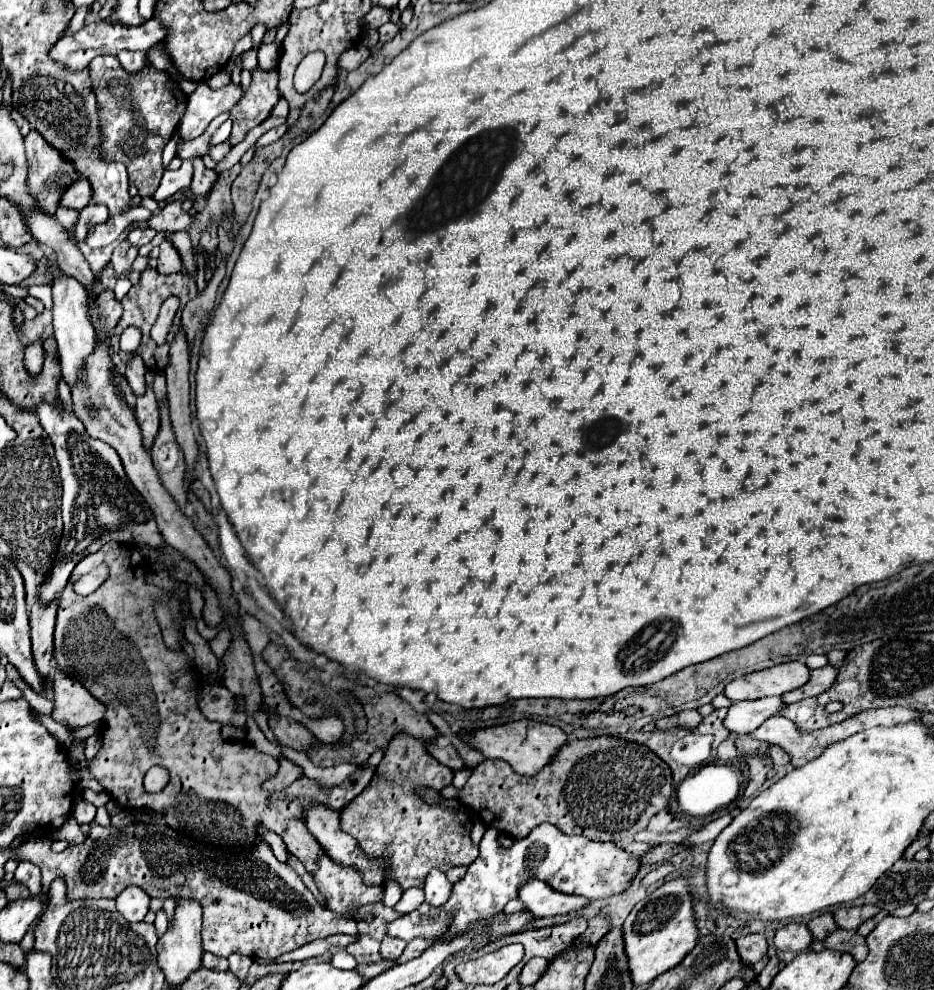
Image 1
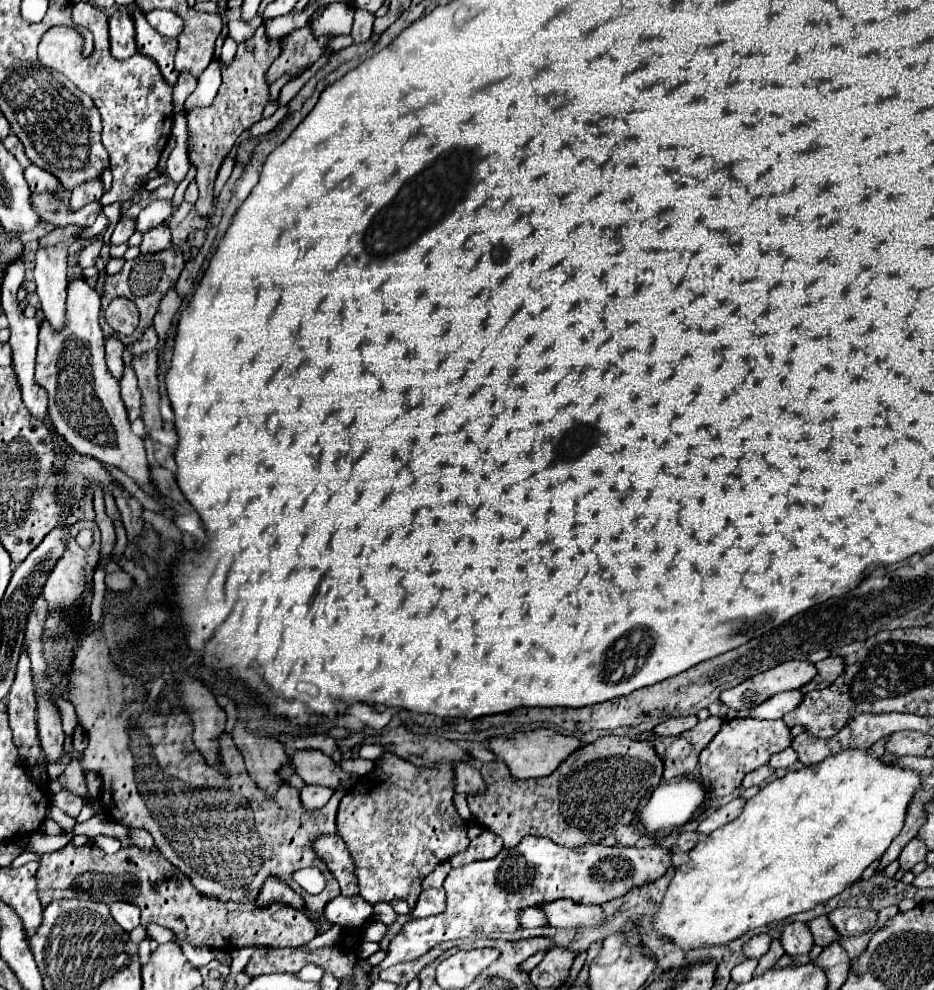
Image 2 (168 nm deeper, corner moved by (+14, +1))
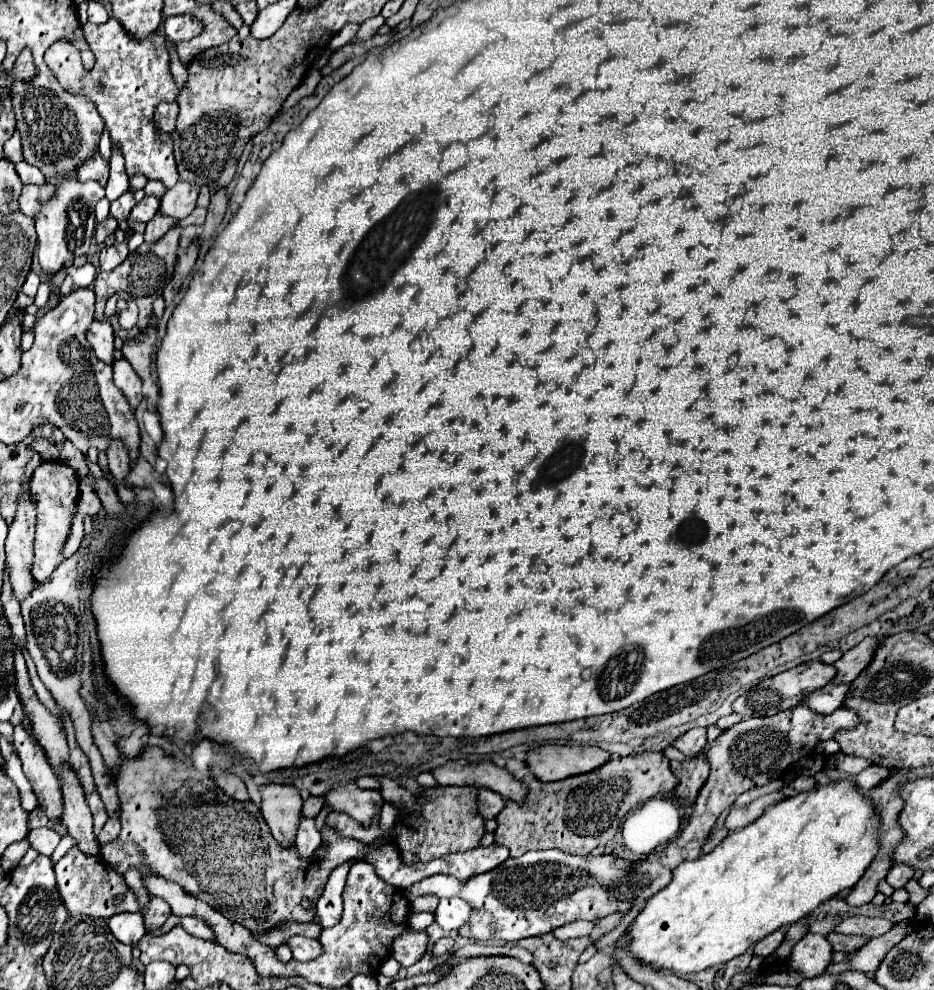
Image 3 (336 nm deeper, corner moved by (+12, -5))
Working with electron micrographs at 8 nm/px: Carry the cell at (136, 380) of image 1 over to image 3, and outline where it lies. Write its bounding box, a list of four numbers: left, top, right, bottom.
[88,322,114,364]

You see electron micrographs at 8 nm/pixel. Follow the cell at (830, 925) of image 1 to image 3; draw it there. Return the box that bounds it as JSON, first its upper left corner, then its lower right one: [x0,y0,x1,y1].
[826,932,868,952]

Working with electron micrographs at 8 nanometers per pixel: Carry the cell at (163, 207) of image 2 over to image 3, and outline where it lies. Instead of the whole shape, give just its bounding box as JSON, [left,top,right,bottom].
[158,182,200,220]

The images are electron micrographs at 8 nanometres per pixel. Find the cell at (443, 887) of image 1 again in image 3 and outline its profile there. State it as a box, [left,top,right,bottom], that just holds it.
[434,898,470,930]

